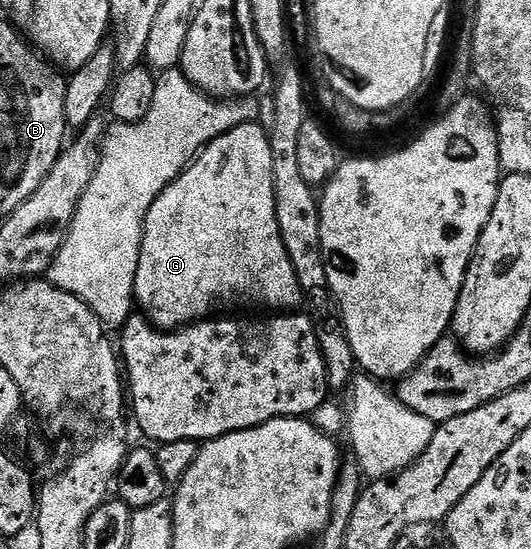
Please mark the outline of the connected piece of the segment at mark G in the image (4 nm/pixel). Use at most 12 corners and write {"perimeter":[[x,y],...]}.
{"perimeter":[[260,123],[155,198],[133,294],[162,330],[303,300]]}

